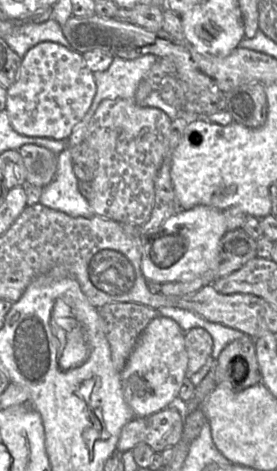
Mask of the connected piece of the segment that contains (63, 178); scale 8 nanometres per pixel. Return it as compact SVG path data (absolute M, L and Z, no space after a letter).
M66 148L58 155L56 176L43 189L39 203L71 217L95 216L89 202L79 191L79 180L73 170L70 149Z

